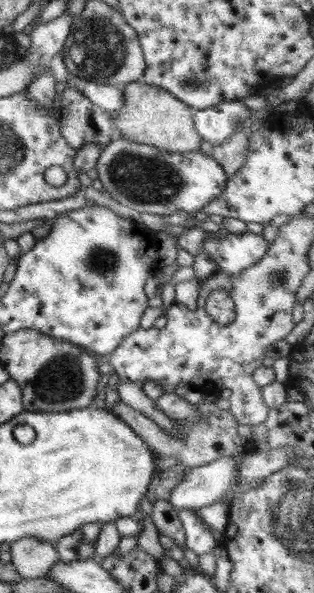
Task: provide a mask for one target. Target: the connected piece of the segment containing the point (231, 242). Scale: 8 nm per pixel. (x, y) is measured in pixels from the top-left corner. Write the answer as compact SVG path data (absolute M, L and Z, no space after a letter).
M247 232L238 235L228 234L219 239L205 239L201 242L200 248L215 260L215 272L239 274L244 268L249 268L261 260L269 245L262 234Z

